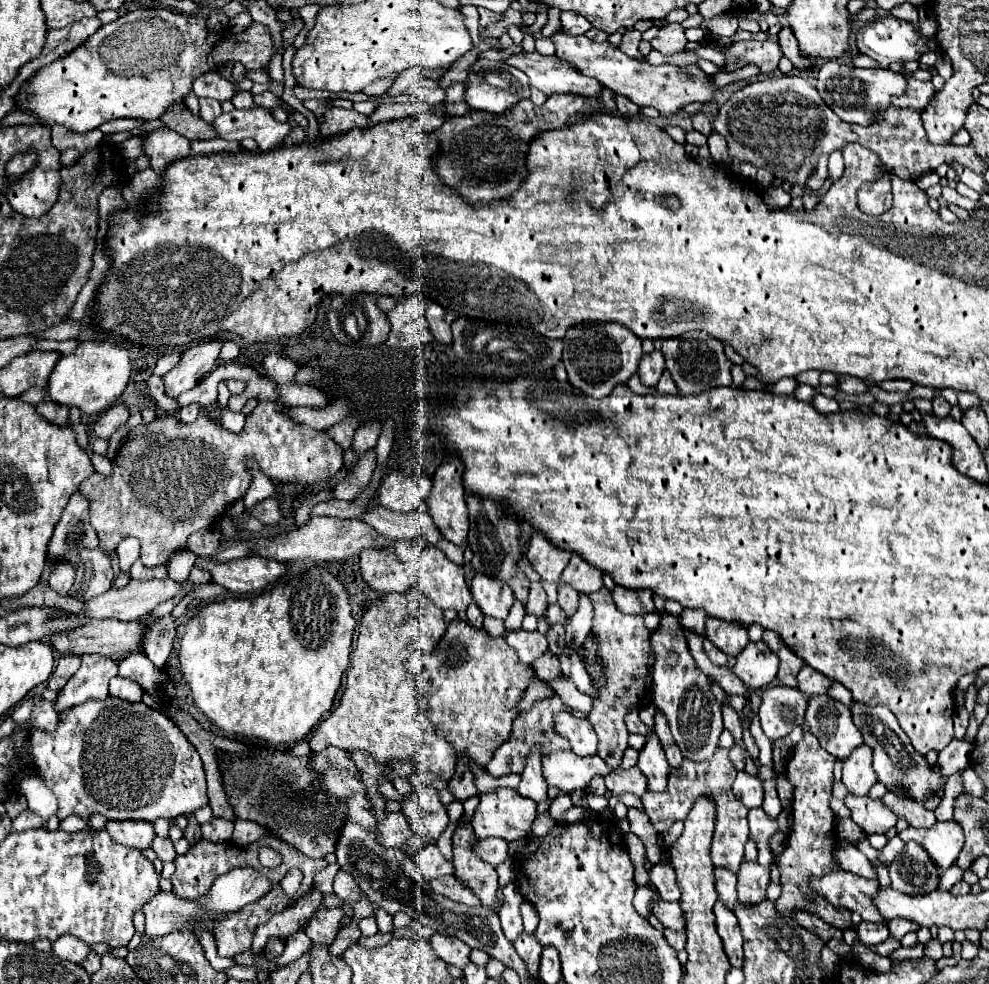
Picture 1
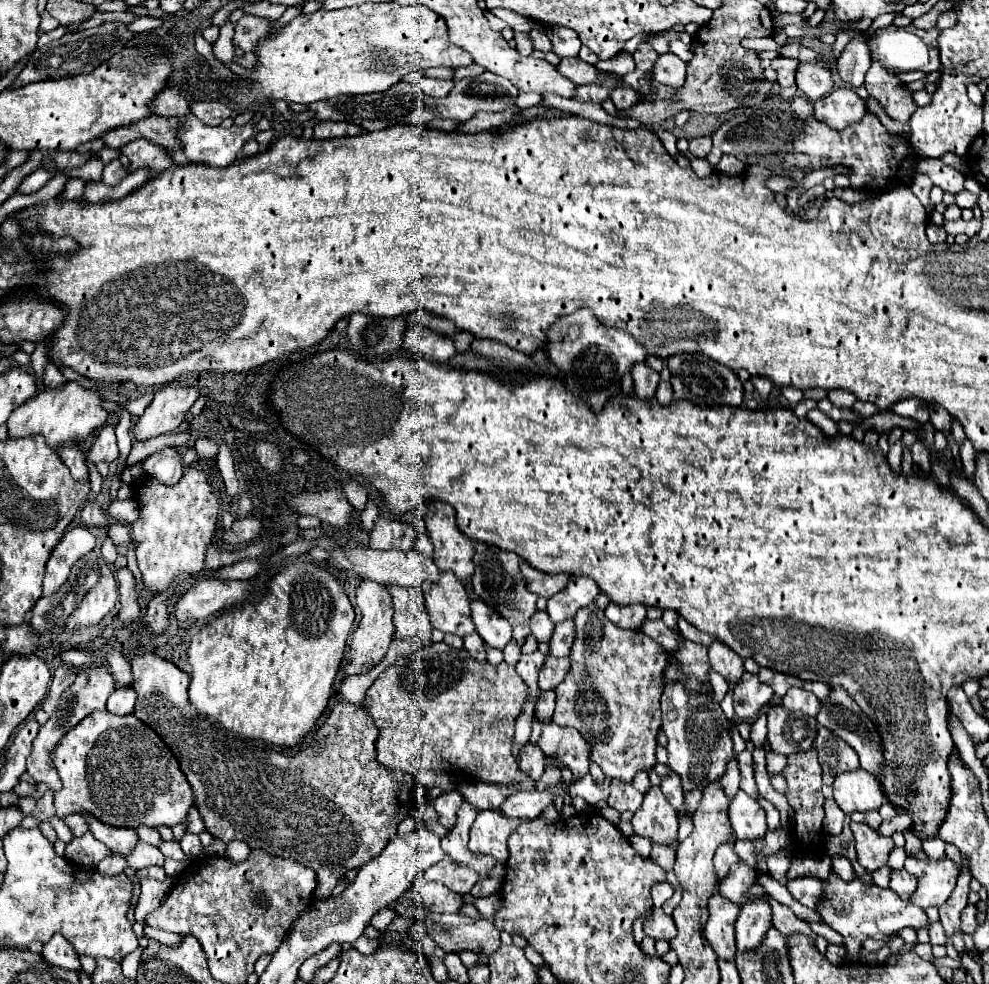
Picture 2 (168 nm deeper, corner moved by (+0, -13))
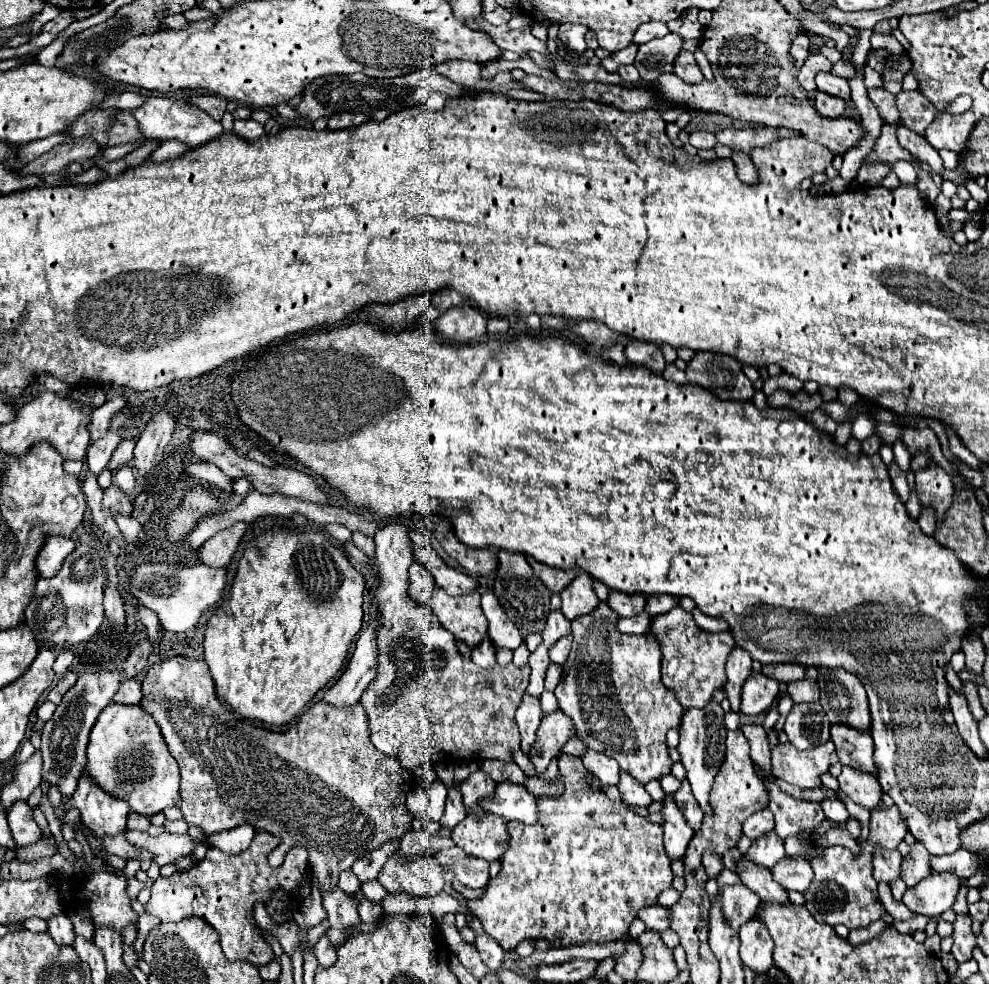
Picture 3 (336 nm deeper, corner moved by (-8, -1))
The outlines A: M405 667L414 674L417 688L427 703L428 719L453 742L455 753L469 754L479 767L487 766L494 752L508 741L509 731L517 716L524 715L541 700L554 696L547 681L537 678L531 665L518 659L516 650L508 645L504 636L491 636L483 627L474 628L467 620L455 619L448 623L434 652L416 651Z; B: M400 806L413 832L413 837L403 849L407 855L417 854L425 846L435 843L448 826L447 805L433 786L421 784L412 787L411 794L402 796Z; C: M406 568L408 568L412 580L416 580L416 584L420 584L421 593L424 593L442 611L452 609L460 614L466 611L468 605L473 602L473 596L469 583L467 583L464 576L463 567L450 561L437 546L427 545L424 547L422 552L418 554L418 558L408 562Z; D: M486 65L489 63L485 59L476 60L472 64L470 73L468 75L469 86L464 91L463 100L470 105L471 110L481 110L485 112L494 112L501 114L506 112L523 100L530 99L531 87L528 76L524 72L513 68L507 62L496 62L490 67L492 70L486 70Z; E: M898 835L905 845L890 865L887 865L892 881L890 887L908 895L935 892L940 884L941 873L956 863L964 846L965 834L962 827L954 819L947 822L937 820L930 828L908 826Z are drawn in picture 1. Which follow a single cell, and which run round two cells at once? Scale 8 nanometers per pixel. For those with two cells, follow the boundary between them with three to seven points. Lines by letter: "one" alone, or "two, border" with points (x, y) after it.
A: two, border (535, 675), (528, 682), (514, 706), (514, 712), (517, 715)
B: one
C: one
D: one
E: two, border (905, 843), (911, 840), (918, 843), (942, 871)

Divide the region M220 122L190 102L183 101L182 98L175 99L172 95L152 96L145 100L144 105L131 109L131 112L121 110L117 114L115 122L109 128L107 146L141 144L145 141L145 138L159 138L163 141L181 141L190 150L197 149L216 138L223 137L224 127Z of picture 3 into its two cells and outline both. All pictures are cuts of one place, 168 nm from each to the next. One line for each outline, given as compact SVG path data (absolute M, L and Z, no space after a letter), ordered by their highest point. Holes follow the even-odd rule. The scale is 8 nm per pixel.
M172 95L148 97L144 105L131 109L131 112L145 138L181 141L190 150L197 149L201 145L207 145L208 142L224 135L224 127L220 123L221 121L216 121L214 117L209 116L202 109L186 100L183 101L182 98L175 99Z
M121 110L115 117L115 122L109 128L107 146L118 146L121 144L141 144L145 141L140 127L137 125L132 112Z

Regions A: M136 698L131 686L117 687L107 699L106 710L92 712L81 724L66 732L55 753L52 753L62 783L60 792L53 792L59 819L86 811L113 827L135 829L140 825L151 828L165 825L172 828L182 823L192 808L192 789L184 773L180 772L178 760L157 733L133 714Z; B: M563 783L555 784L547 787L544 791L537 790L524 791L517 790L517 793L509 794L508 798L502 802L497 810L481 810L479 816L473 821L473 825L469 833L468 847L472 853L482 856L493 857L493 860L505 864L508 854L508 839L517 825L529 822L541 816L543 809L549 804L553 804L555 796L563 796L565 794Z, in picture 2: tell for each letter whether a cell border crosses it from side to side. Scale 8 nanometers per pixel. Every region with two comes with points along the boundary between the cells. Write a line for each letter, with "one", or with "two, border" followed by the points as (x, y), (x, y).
A: two, border (106, 710), (120, 715), (132, 714)
B: two, border (496, 811), (511, 819), (523, 820)

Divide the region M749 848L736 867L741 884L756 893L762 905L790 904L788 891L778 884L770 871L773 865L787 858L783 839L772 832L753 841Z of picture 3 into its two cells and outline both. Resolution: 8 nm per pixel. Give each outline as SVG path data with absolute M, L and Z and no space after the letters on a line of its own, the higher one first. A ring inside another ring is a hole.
M776 832L759 837L759 839L752 842L749 848L743 854L743 857L755 865L765 867L766 869L772 869L773 865L777 865L779 861L787 858L783 839L778 837Z
M747 858L740 859L736 867L737 875L740 877L741 884L760 897L761 904L780 903L790 904L788 891L783 885L778 884L770 869L759 867Z

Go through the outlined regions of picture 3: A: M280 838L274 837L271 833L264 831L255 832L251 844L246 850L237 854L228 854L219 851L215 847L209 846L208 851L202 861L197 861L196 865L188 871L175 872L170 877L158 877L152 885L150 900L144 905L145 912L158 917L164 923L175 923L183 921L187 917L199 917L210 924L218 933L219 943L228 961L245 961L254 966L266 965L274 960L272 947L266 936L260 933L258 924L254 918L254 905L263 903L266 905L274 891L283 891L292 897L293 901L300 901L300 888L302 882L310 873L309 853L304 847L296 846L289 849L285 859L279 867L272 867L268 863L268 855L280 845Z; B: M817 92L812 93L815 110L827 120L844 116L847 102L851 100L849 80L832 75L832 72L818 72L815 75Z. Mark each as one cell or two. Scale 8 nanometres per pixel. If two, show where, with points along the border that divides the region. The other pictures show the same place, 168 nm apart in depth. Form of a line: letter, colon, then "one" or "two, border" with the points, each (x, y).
A: one
B: two, border (817, 91), (822, 90), (844, 98), (847, 101)

